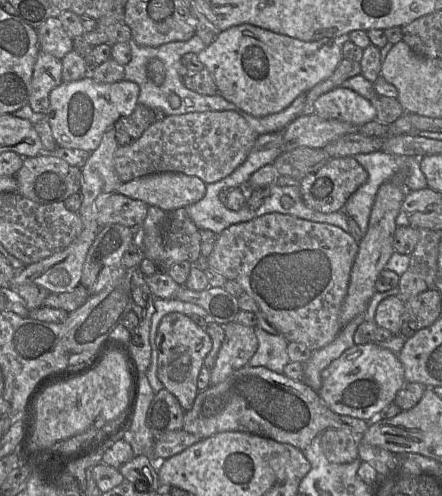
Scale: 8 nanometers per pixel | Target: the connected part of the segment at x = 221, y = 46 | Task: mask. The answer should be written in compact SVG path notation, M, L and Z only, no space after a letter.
M249 23L221 31L197 57L211 73L219 94L255 117L285 110L297 97L331 77L343 59L338 38L303 41Z

